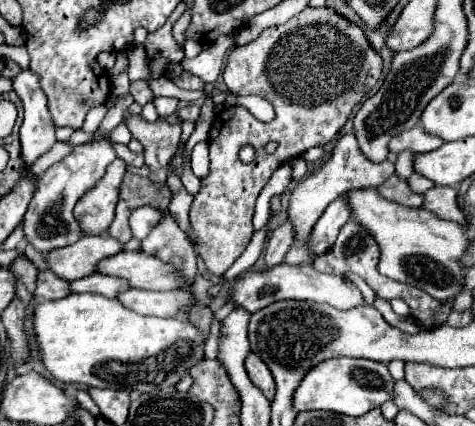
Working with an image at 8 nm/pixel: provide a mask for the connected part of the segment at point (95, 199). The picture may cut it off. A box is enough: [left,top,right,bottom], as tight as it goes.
[74,158,126,236]

